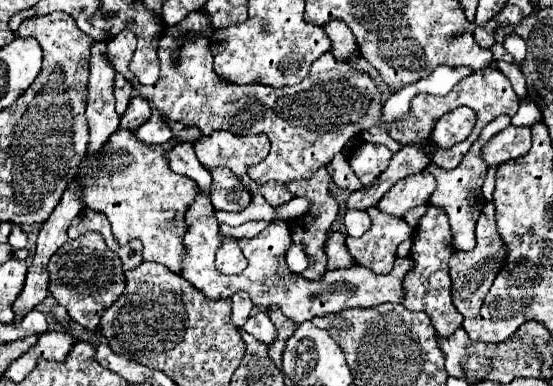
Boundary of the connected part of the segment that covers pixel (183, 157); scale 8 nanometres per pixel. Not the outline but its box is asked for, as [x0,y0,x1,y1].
[170,142,212,196]

